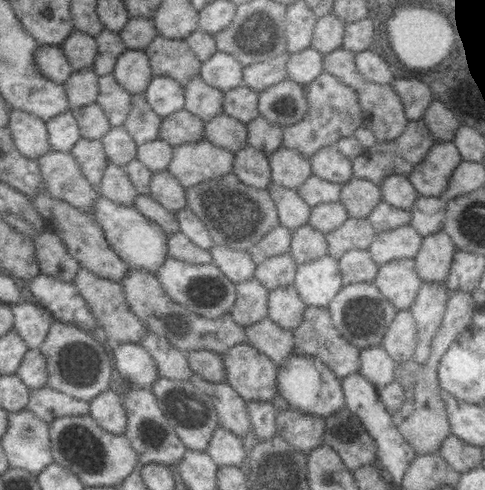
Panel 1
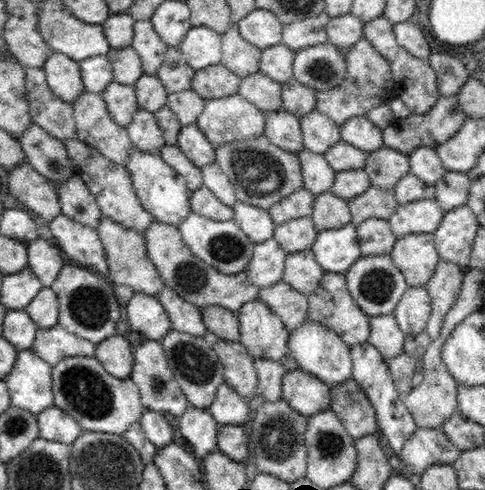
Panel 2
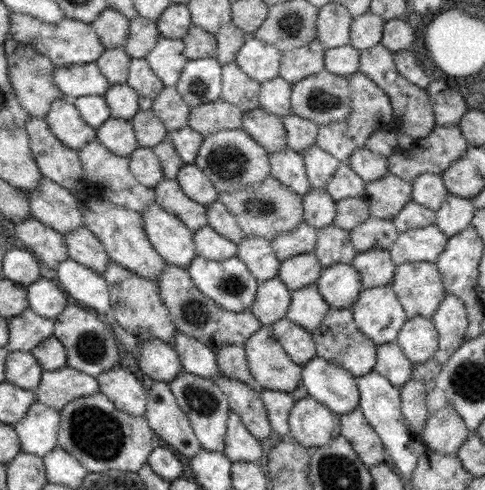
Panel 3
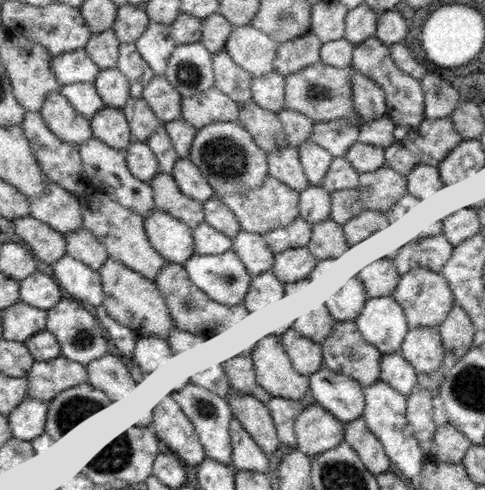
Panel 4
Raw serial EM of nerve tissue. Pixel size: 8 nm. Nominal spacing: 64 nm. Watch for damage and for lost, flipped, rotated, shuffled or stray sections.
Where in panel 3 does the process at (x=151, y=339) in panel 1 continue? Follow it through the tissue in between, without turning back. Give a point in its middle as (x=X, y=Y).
(x=198, y=358)

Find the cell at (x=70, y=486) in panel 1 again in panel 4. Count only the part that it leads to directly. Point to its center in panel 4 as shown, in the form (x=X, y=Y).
(x=74, y=486)

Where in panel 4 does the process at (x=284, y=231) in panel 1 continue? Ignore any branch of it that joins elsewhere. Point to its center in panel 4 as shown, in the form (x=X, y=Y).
(x=298, y=235)

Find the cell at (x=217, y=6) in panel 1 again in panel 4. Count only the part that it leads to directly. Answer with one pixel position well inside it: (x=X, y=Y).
(x=239, y=6)

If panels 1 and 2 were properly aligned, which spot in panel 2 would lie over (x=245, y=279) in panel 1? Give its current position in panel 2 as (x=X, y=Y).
(x=264, y=237)

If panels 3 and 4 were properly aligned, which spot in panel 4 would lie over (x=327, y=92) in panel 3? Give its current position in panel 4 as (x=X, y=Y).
(x=322, y=85)

